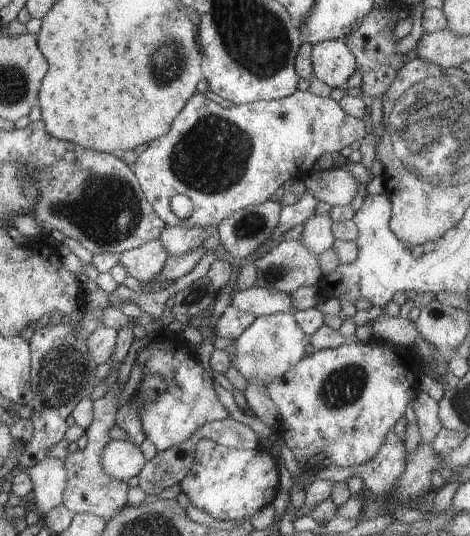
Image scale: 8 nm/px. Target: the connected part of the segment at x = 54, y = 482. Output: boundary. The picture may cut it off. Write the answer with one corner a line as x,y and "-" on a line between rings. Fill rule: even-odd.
47,456
33,467
23,469
33,482
30,499
35,502
34,509
42,517
63,504
63,492
67,485
65,461
58,457

